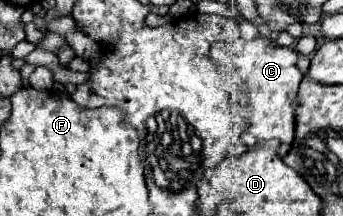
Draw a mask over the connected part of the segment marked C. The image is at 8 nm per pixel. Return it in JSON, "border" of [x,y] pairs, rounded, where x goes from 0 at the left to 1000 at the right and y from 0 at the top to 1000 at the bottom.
{"border":[[[752,167],[735,194],[636,194],[612,231],[612,259],[641,333],[647,407],[671,444],[671,528],[717,556],[717,593],[694,648],[706,625],[706,657],[723,685],[741,685],[764,648],[810,639],[822,657],[816,731],[828,731],[857,657],[869,398],[880,370],[880,333],[863,315],[869,241],[851,222],[793,213],[781,204],[781,176]]]}

